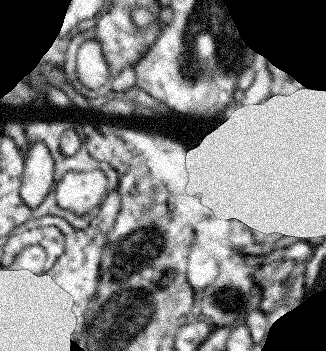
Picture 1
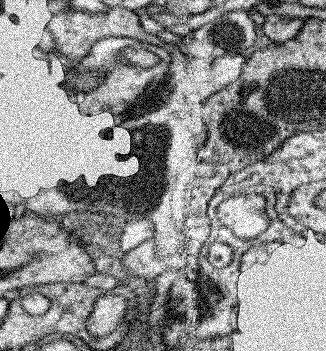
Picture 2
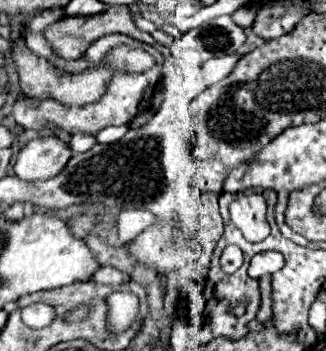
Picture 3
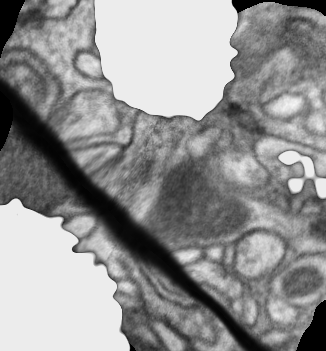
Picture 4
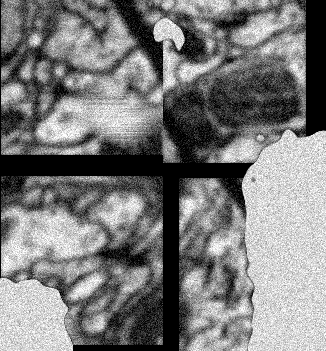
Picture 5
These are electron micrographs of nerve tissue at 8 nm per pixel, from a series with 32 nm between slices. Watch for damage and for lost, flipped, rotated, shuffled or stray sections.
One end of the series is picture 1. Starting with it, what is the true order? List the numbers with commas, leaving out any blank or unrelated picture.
1, 2, 3, 4, 5

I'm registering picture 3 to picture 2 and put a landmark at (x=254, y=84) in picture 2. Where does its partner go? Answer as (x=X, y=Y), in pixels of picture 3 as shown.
(x=244, y=81)

